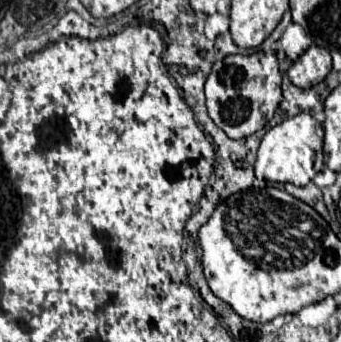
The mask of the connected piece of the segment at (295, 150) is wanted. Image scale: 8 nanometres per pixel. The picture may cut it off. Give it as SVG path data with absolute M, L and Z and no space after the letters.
M298 113L296 117L282 121L280 125L272 127L264 135L258 147L254 164L255 176L258 179L274 181L274 183L294 183L298 187L306 185L324 167L322 139L324 139L322 125L316 119L312 119L312 115L308 113Z

